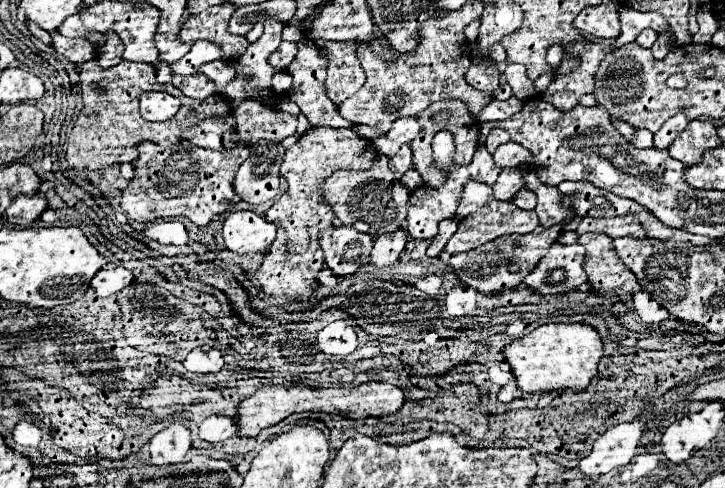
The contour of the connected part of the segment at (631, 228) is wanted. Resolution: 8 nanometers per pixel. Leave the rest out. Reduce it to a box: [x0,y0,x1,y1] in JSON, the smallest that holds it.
[577,215,647,237]

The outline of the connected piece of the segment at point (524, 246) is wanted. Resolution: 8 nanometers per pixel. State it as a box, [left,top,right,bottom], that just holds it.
[449,223,565,293]

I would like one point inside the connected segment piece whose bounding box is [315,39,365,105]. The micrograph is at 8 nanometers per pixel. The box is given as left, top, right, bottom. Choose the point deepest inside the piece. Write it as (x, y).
(345, 77)

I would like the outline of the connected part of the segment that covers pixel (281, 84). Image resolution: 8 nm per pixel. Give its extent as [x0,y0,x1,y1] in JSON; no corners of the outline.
[273,71,291,95]

